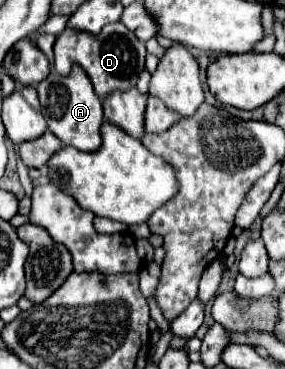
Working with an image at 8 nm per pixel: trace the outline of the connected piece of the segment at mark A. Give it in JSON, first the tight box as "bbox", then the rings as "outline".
{"bbox":[38,66,102,152],"outline":[[[72,66],[68,76],[52,72],[38,86],[38,96],[42,104],[42,114],[48,122],[48,128],[68,146],[74,146],[84,152],[94,152],[100,148],[100,124],[102,124],[102,102],[96,96],[92,82],[80,66]]]}

